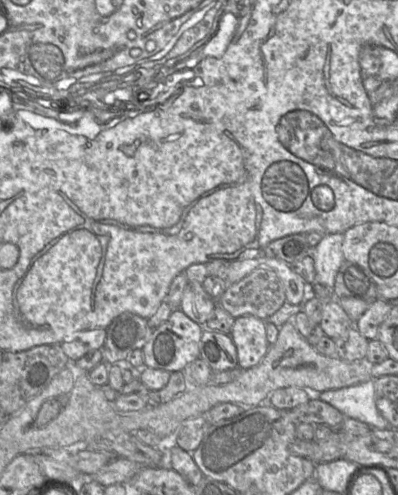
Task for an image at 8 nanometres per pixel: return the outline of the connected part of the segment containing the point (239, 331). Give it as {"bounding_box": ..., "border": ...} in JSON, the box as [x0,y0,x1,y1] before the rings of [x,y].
{"bounding_box":[230,316,270,370],"border":[[[255,316],[236,317],[230,336],[237,350],[238,367],[242,370],[258,365],[270,347],[266,320]]]}

